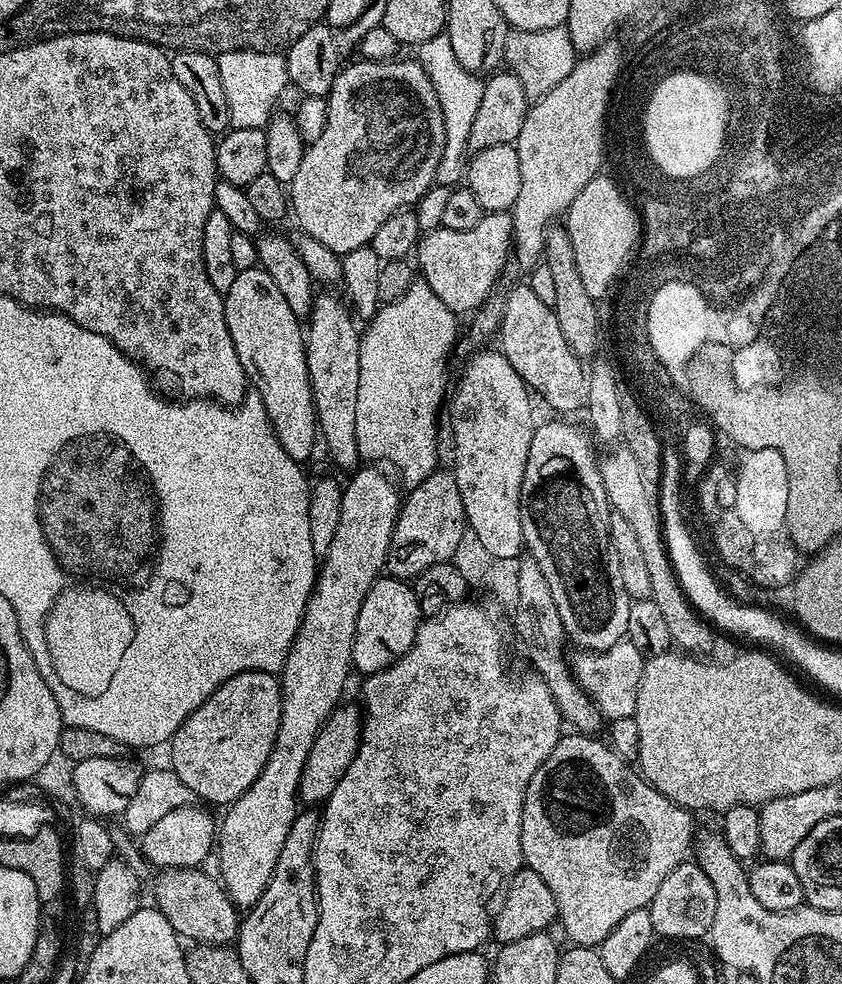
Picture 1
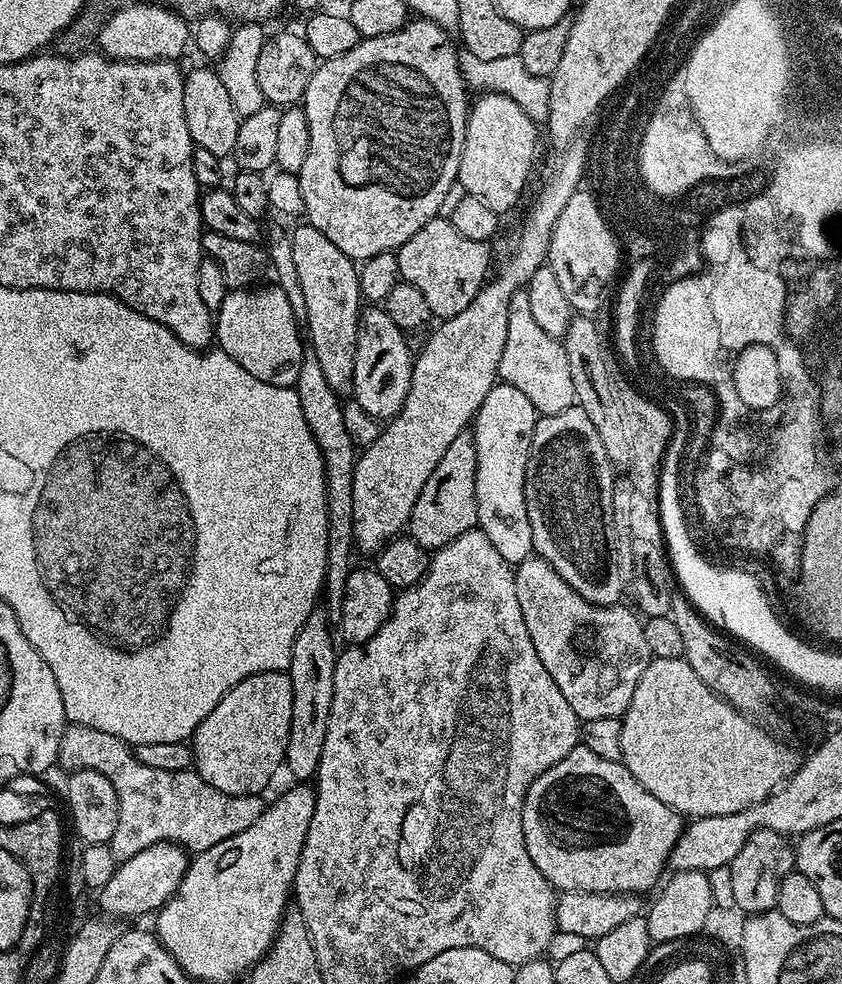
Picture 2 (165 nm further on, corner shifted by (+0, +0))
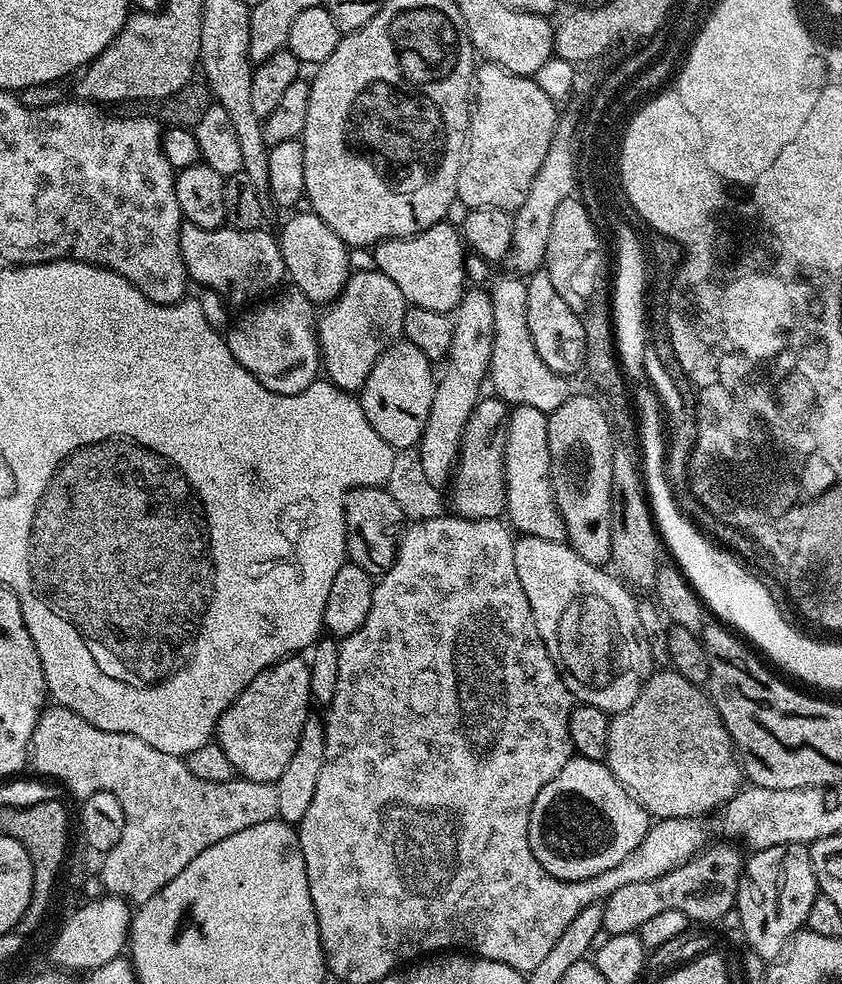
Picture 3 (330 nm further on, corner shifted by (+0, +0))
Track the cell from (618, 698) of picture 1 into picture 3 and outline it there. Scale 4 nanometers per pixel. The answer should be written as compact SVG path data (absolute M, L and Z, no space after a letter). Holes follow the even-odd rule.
M520 536L514 546L514 566L518 570L518 582L522 582L522 590L526 590L526 602L530 602L530 610L534 614L534 626L538 626L538 634L542 634L542 642L548 647L550 658L562 678L562 682L568 688L573 701L590 706L598 706L598 710L609 714L615 714L626 710L638 698L638 694L644 688L649 676L654 671L650 646L646 642L646 634L642 630L642 621L638 618L638 600L632 597L629 585L623 579L617 578L613 573L607 571L607 567L591 564L582 558L582 554L575 552L567 542L558 540L543 540L533 536Z

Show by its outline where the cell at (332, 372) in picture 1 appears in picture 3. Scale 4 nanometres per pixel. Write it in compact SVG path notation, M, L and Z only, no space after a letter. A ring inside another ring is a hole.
M313 211L299 212L290 217L284 224L284 229L278 232L284 270L287 279L293 280L295 291L306 294L310 302L317 306L327 306L335 300L348 281L350 269L348 267L347 244L322 222Z

